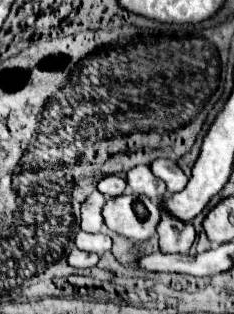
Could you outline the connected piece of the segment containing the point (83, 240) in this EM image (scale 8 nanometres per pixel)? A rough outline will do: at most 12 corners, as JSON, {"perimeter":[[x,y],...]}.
{"perimeter":[[103,233],[75,235],[75,247],[87,253],[111,249],[111,237]]}

